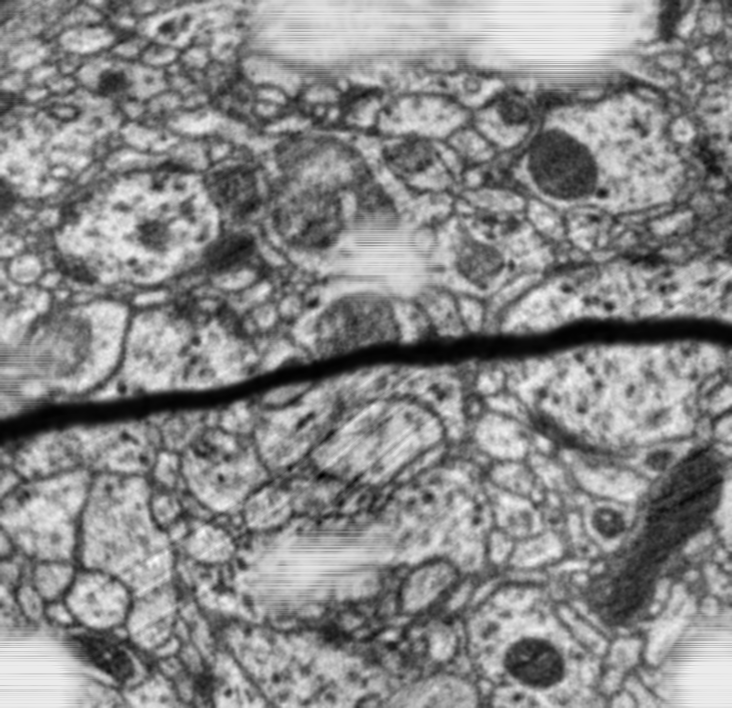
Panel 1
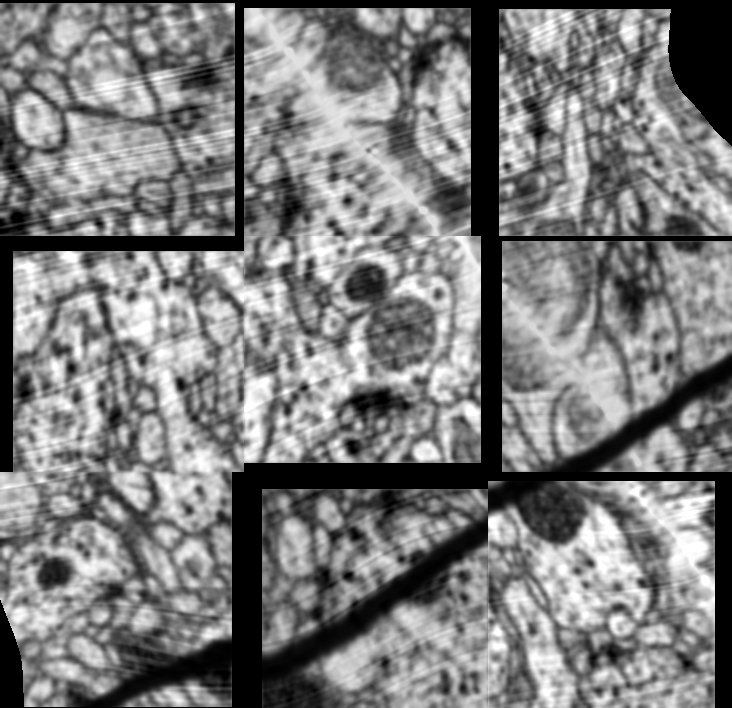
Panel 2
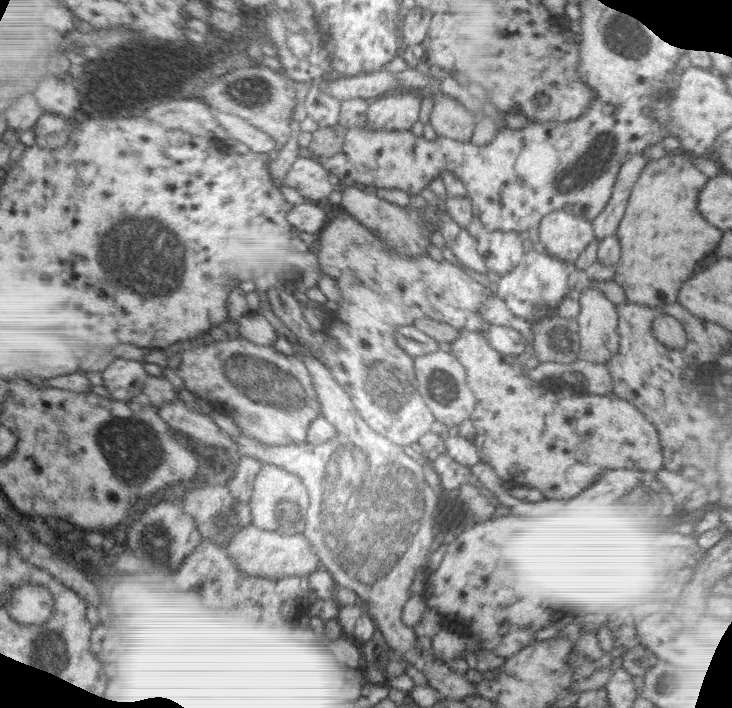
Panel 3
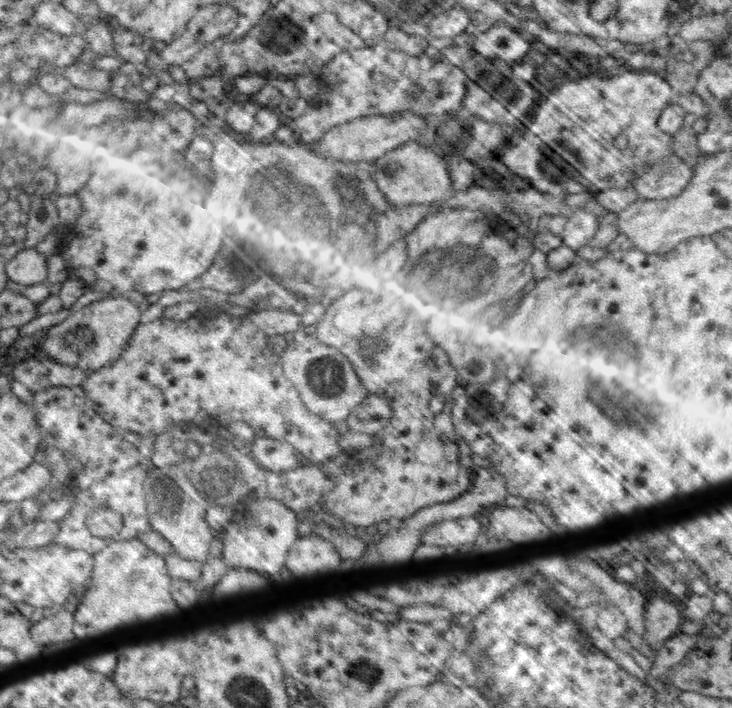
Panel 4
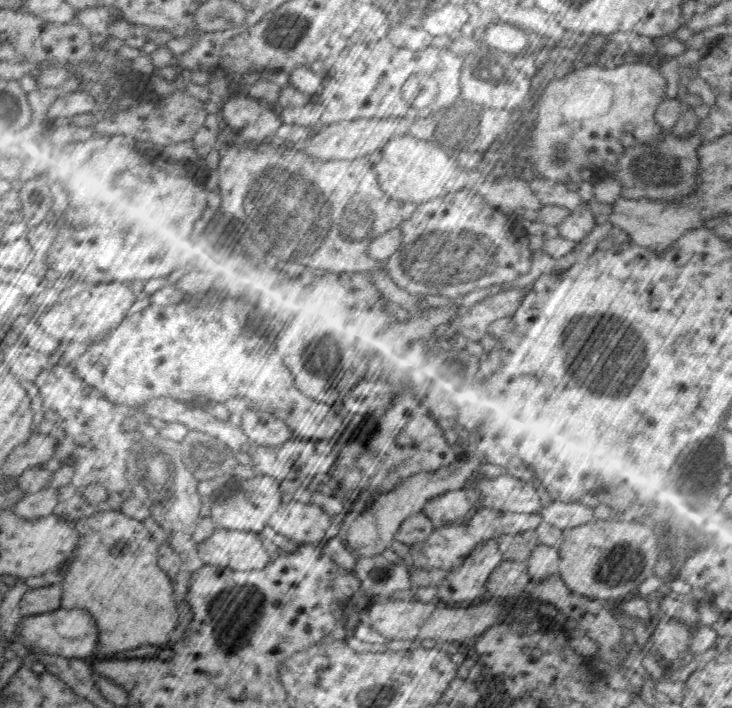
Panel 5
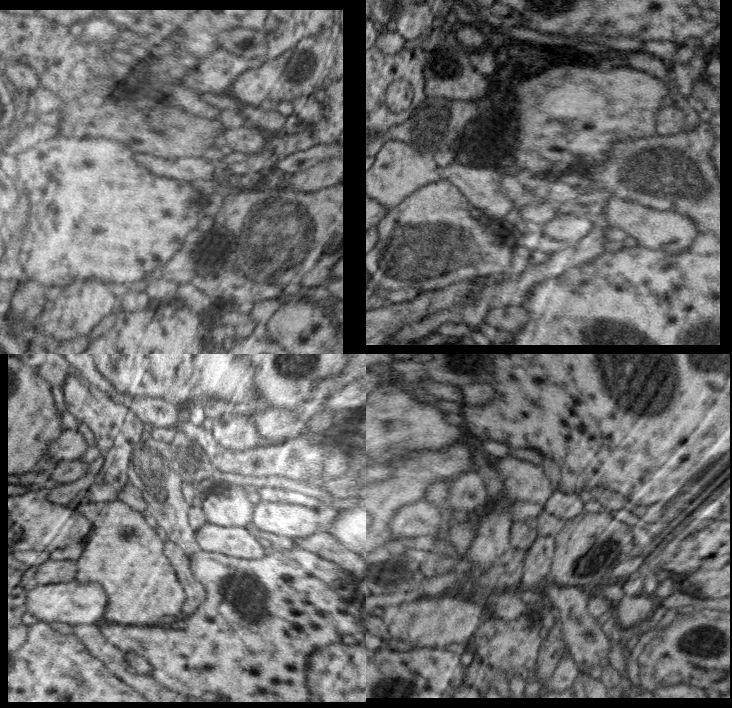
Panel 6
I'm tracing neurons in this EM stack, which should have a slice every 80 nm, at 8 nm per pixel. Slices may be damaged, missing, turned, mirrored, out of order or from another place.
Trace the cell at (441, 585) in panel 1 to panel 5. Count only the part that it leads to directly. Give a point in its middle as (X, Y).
(470, 582)

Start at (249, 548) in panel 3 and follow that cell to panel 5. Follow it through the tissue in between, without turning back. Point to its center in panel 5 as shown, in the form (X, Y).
(349, 140)

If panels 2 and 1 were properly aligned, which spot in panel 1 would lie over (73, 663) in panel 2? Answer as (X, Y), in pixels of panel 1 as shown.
(646, 659)

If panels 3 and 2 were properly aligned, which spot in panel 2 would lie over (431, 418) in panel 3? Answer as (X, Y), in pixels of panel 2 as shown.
(406, 279)

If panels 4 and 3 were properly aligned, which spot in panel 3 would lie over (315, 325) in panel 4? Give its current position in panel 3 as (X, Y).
(428, 428)

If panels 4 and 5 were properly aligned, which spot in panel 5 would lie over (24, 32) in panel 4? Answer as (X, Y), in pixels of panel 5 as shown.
(25, 24)

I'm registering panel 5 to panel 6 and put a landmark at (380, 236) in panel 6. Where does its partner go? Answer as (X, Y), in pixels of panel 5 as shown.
(399, 241)

